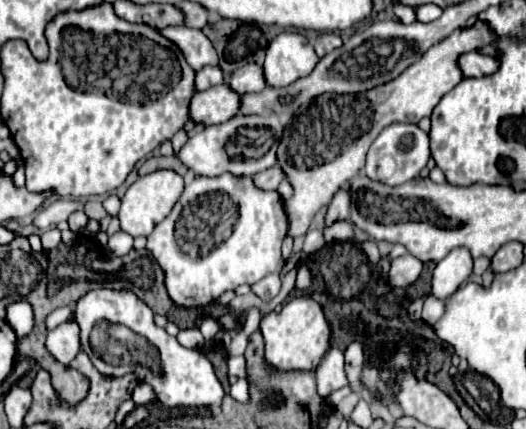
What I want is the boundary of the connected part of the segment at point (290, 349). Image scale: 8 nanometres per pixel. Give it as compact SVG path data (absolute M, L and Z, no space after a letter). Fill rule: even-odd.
M301 295L283 305L281 313L271 313L261 319L261 333L265 337L265 359L279 371L291 369L315 369L329 349L331 329L323 315L323 309L309 295Z

